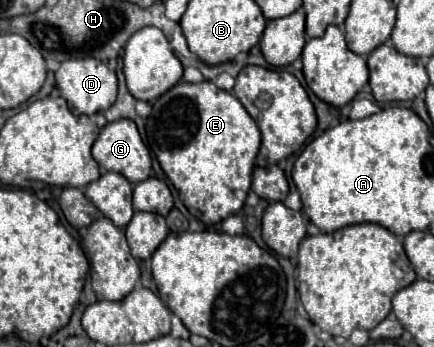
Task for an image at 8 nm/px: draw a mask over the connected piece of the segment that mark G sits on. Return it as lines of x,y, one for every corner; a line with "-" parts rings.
119,119
119,121
107,123
101,129
97,141
93,143
93,151
91,153
93,153
93,159
99,163
101,169
121,173
129,183
141,183
143,179
151,177
151,155
149,155
149,149
141,141
137,125
131,119

